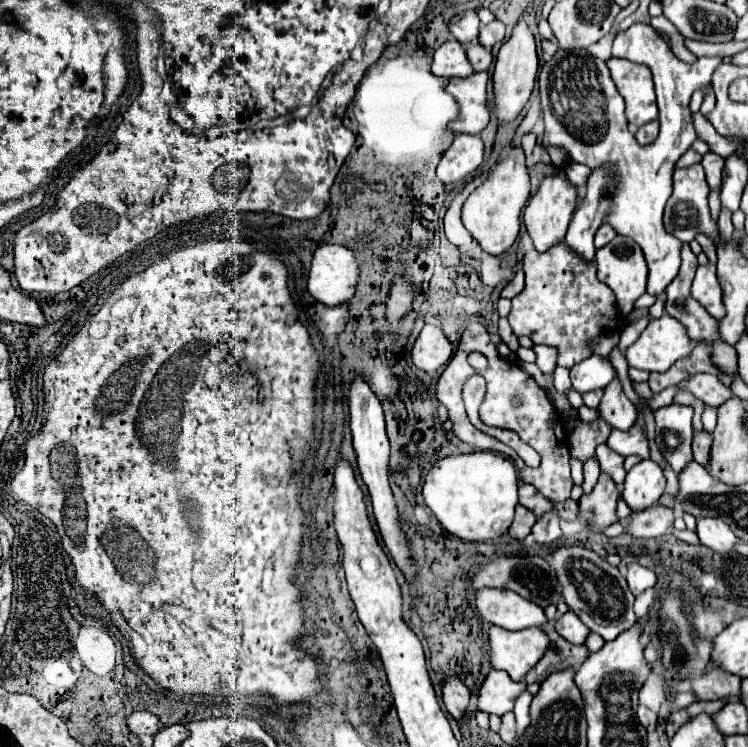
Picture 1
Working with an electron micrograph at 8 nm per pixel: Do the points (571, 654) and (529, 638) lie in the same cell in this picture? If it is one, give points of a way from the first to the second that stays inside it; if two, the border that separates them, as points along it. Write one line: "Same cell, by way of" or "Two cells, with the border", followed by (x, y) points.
Two cells, with the border (523, 681), (527, 673), (535, 668), (535, 665), (547, 652), (551, 644), (551, 638)

